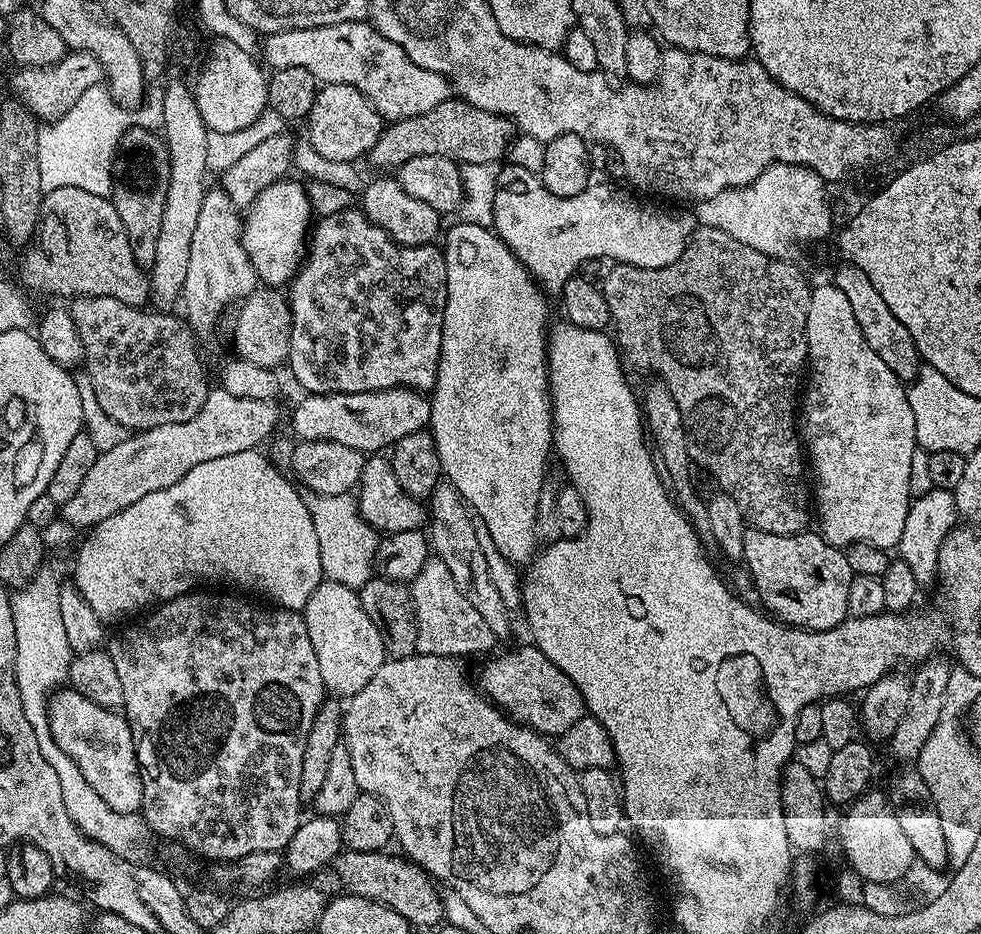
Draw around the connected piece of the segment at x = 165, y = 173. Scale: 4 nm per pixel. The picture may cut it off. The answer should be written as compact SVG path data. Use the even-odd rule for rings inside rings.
M132 127L120 139L120 146L112 159L112 194L114 210L126 226L134 262L145 270L154 266L154 253L158 251L158 234L162 227L162 210L166 210L166 190L170 188L170 154L159 131Z

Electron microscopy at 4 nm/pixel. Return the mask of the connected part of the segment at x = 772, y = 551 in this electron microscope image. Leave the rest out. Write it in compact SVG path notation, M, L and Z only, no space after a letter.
M749 527L744 533L743 563L752 578L755 595L760 595L761 602L769 608L765 609L777 621L794 628L821 632L849 619L846 597L854 575L850 562L846 562L841 549L827 544L815 531L783 536Z

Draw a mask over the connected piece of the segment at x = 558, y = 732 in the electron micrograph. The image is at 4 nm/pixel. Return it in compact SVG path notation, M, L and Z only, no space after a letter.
M527 647L488 658L493 660L486 661L480 672L479 691L517 724L526 724L545 738L559 738L585 716L584 699L578 686L574 686L540 648Z

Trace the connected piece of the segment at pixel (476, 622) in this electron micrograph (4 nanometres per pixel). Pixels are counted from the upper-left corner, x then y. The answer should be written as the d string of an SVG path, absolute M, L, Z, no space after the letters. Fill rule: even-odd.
M429 558L426 566L418 570L418 574L410 582L412 605L416 615L418 630L417 653L421 656L455 656L469 658L479 652L491 653L492 647L498 644L496 635L486 626L486 618L462 598L462 590L454 586L454 578L450 578L450 570L446 570L446 562L438 558Z

